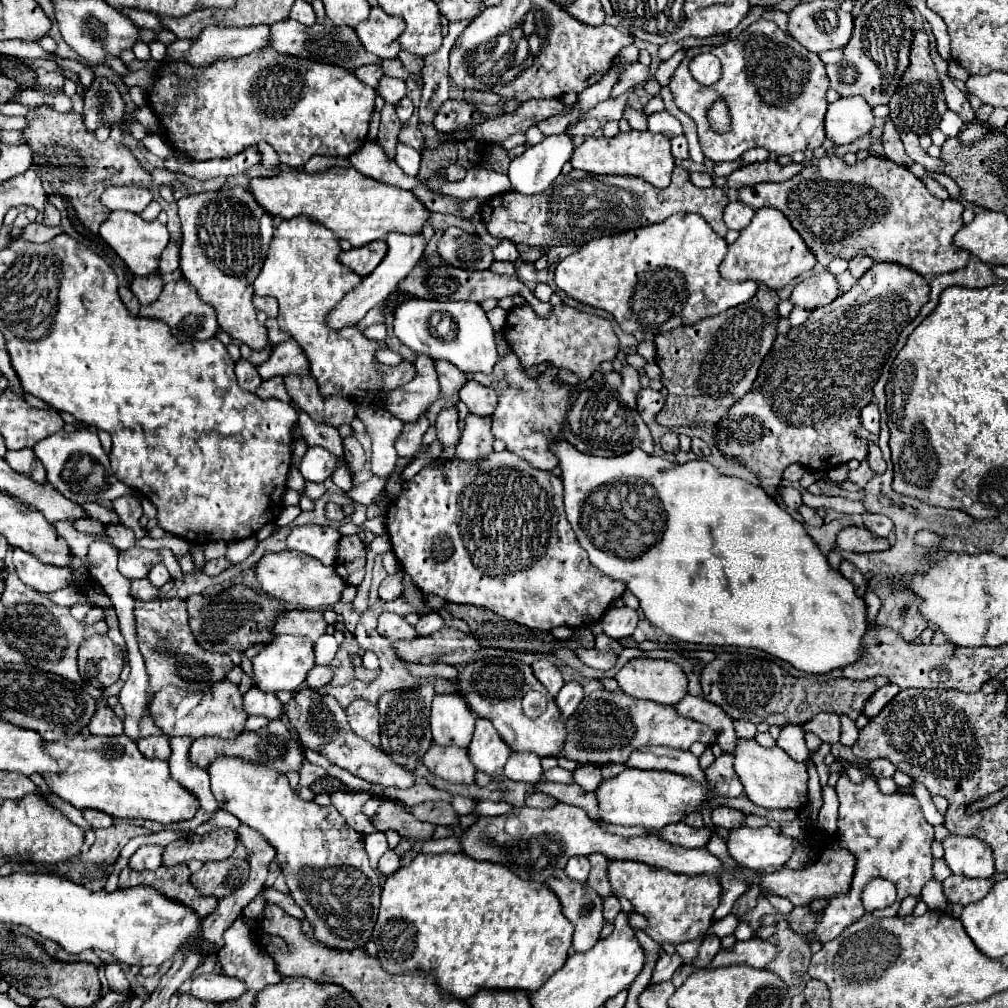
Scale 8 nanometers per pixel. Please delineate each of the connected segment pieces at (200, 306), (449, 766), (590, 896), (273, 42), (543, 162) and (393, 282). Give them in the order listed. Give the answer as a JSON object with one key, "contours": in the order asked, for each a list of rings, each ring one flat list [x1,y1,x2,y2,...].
{"contours":[[[176,280,168,282,158,296,156,302,146,304,140,308,140,316,144,318,156,318,162,320,170,326,170,332,178,342,196,342,196,340,208,340,214,338,218,332,218,322,216,322,216,312,210,304,202,302,194,286,190,286,186,280]],[[430,746,430,750,422,756,424,766,438,778,452,784,472,784,474,782,474,766,470,766,466,758,466,748,456,746]],[[558,870,558,876,550,876,546,884,560,900,562,914,574,924,572,948,576,952,590,950,604,926,600,896,588,884,570,882,564,870]],[[286,20,286,22,276,22,270,26,270,38,266,48,278,52,278,54,290,54,298,58,308,58,314,62,322,64,334,64,342,66,346,70,354,70,364,64,374,64,378,58,374,54,366,52,360,40,356,38,356,32,348,26,330,26,330,24,314,24,314,26,304,26,296,20]],[[566,134,546,136,540,144,528,146,510,162,508,178,520,194,540,194,558,178,562,166,572,158,572,140]],[[390,232,388,238,386,238,386,244,388,244,388,252,386,252,384,260,376,266,376,270,372,274,362,278,360,286,354,288,336,306,336,310,330,314,330,328,338,330,338,328,348,326,348,324,358,324,370,308,374,308,378,302,386,300,388,294,392,294,398,288,398,282,402,282,410,274,410,270,418,264,418,260,422,258,422,252,426,248,426,238,424,238,424,234,398,234,398,232]]]}

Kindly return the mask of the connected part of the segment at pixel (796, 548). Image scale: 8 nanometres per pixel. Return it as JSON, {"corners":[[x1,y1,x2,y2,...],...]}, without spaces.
{"corners":[[554,438,548,442,552,454,558,458,558,466,562,470,560,478,564,484,564,506,566,506,566,518,582,544,582,548,588,552,590,562,604,572,606,576,614,580,626,582,626,588,638,598,640,608,644,616,664,630,668,636,680,642,692,642,692,644,708,644,708,646,746,646,746,648,758,648,772,656,778,656,780,660,790,662,794,668,810,672,810,674,824,674,836,668,844,668,852,664,858,658,860,650,860,638,870,624,866,622,866,606,864,600,860,600,846,578,842,578,836,570,830,570,828,560,820,554,818,546,812,542,812,538,806,534,804,526,794,520,784,508,778,506,778,502,764,492,762,486,748,484,736,476,724,476,720,474,710,462,706,460,692,460,686,464,674,464,664,458,656,458,646,454,640,448,632,448,630,452,622,456,592,456,586,452,580,452,576,446,572,446,568,440]]}

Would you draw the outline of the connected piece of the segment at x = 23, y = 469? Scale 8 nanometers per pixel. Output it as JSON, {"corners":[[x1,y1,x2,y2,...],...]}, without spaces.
{"corners":[[22,448,22,450,10,450,6,454,6,462,10,464,12,470,28,476,30,480,34,480,36,484,48,484,46,478,46,470,42,466,42,462,38,462,38,458,34,458,34,450,32,448]]}

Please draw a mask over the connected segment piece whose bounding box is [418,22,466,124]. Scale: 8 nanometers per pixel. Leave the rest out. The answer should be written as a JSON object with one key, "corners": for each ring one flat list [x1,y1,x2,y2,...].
{"corners":[[450,22,448,36,438,52,424,58,421,70,423,79,422,97,418,110,420,124,432,124,438,109,448,100,448,52,454,46,454,40,464,30,466,22]]}

